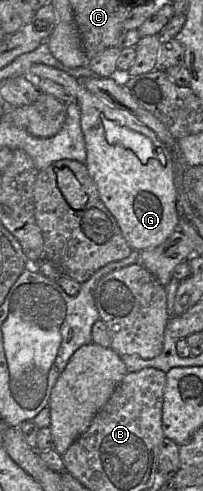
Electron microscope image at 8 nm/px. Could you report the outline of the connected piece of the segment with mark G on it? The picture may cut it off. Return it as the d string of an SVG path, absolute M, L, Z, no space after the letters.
M34 64L29 70L32 80L49 79L67 88L76 98L81 111L81 129L86 145L86 167L93 178L99 196L116 219L128 245L137 251L155 248L163 244L178 228L176 211L177 188L175 185L175 158L172 151L160 141L156 133L136 120L132 115L110 106L101 98L88 91L82 80L44 64Z

